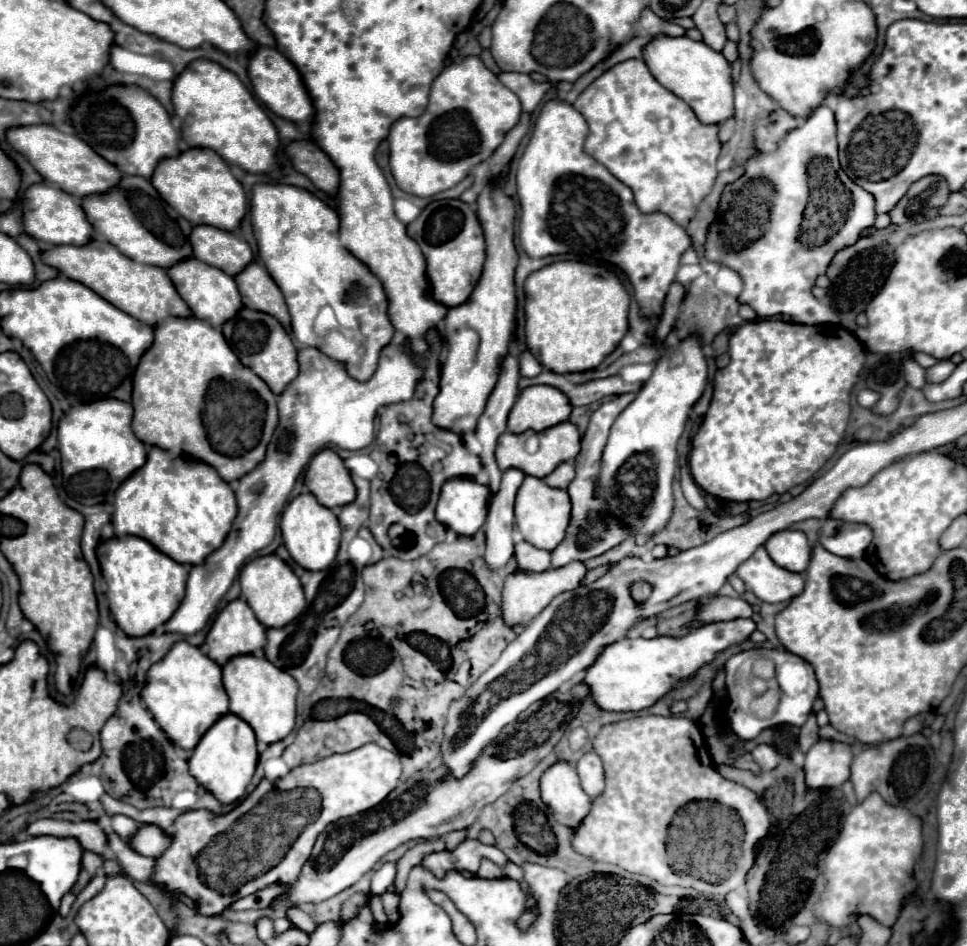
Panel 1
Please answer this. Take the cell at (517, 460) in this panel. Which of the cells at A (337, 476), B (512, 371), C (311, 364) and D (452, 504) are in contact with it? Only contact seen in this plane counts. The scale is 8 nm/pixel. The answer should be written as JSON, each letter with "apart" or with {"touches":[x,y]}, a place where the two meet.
{"A":"apart","B":{"touches":[494,451]},"C":"apart","D":"apart"}

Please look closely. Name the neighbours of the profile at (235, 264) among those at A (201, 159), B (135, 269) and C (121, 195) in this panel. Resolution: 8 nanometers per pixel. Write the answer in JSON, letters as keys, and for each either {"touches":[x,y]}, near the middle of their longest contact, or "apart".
{"A":{"touches":[216,228]},"B":"apart","C":{"touches":[191,242]}}

